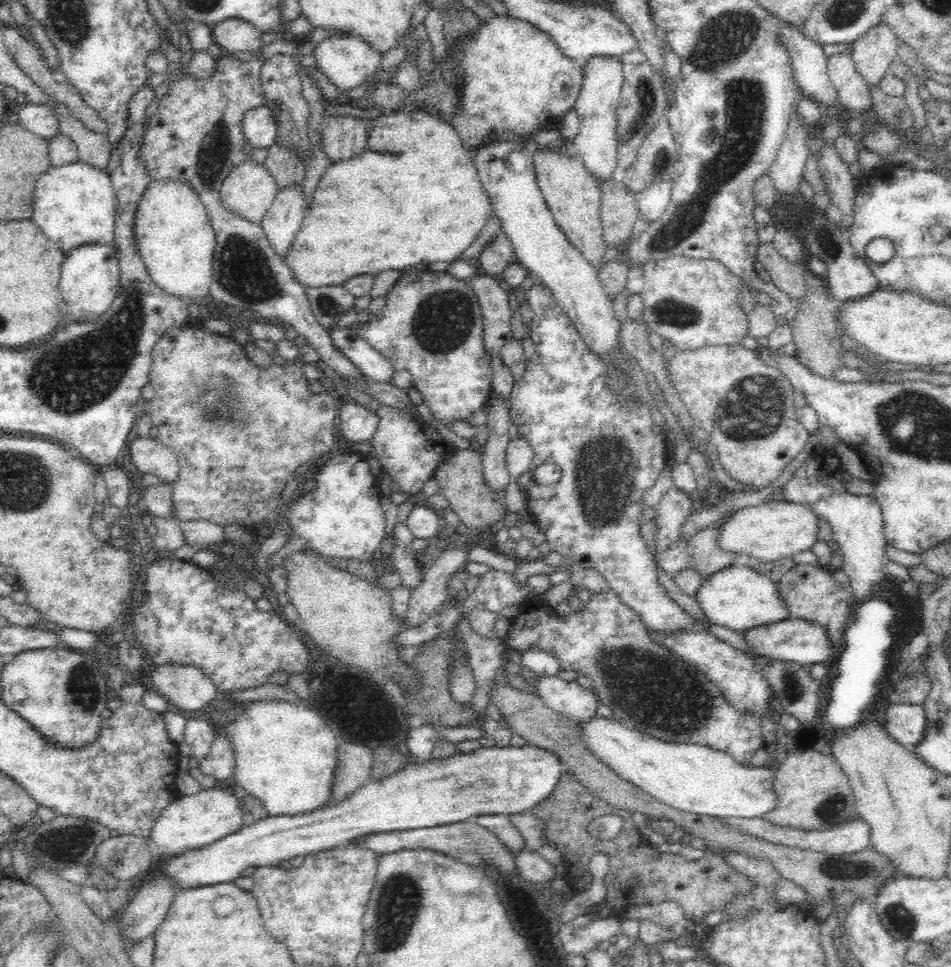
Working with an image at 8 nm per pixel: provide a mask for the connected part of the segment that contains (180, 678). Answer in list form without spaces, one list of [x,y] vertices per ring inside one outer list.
[[[177,664],[150,667],[149,676],[157,692],[170,702],[172,709],[208,710],[208,704],[220,697],[216,685],[199,668]]]

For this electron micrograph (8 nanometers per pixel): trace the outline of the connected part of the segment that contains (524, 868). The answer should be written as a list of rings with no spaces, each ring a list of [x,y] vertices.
[[[522,851],[516,854],[516,867],[525,881],[534,883],[549,882],[560,876],[560,866],[554,866],[542,858],[538,851]]]

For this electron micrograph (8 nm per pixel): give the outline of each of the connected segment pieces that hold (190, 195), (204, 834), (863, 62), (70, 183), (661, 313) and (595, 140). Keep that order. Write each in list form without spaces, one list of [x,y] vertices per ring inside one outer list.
[[[178,177],[151,179],[136,210],[136,239],[152,279],[169,294],[208,300],[213,275],[215,230],[198,191]]]
[[[214,786],[207,790],[200,789],[194,794],[180,794],[179,798],[174,798],[152,826],[150,840],[155,842],[159,849],[159,857],[170,857],[200,845],[210,844],[240,830],[245,825],[244,810],[236,795],[224,787]]]
[[[885,23],[872,27],[852,43],[850,59],[869,87],[879,86],[897,56],[898,44],[896,33]]]
[[[82,161],[52,167],[34,186],[32,220],[65,254],[86,244],[111,245],[115,232],[115,192],[106,172]]]
[[[670,256],[664,260],[648,260],[640,266],[644,276],[644,288],[640,295],[644,304],[643,319],[652,333],[670,340],[676,349],[693,349],[700,345],[713,344],[735,345],[749,334],[749,319],[738,301],[738,288],[742,280],[730,273],[720,262]]]
[[[596,54],[583,61],[583,81],[572,110],[578,116],[579,130],[569,138],[573,152],[596,178],[607,179],[617,166],[617,106],[624,80],[622,60],[619,57]]]

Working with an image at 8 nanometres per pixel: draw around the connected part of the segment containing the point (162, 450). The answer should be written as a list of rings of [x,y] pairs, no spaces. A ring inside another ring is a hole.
[[[139,435],[130,440],[131,460],[138,470],[157,476],[162,483],[171,483],[179,475],[180,463],[176,453],[157,438]]]

